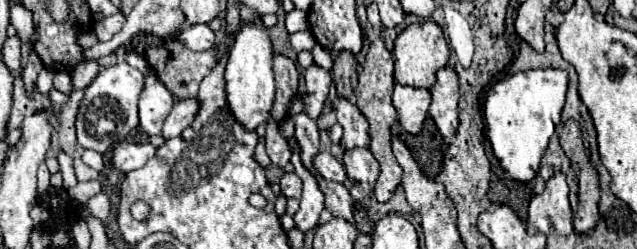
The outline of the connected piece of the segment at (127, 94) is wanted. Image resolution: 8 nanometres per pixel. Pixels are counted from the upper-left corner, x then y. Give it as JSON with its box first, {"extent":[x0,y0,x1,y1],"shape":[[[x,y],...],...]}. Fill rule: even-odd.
{"extent":[76,63,144,153],"shape":[[[116,63],[104,67],[96,79],[86,87],[76,115],[76,143],[84,149],[108,153],[112,143],[124,139],[134,127],[138,127],[138,95],[142,91],[144,75],[128,63]]]}

